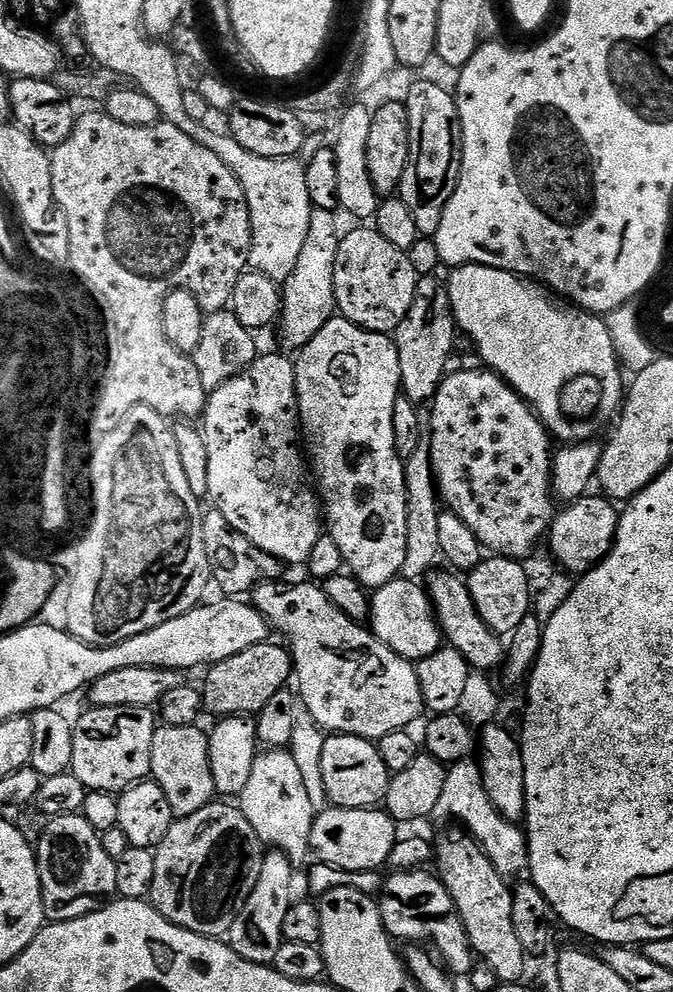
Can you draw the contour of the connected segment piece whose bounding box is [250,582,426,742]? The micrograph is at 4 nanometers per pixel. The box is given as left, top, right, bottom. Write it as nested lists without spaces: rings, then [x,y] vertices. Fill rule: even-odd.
[[[269,582],[260,584],[250,593],[254,607],[275,631],[277,628],[285,636],[283,639],[292,654],[294,684],[298,689],[298,699],[303,711],[311,714],[316,725],[323,728],[325,733],[357,736],[373,742],[386,738],[386,734],[411,729],[411,724],[426,712],[422,686],[418,686],[418,674],[413,661],[403,660],[378,637],[373,636],[363,623],[342,614],[342,610],[338,610],[338,606],[330,602],[319,583],[307,583],[296,584],[293,588],[284,588],[280,592],[279,583]]]

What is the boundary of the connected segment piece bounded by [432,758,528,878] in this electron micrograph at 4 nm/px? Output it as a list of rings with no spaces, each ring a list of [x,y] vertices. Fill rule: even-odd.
[[[475,759],[459,760],[448,768],[446,786],[442,786],[442,795],[438,797],[438,806],[434,806],[432,816],[440,820],[457,820],[460,823],[457,825],[475,840],[500,876],[513,878],[527,869],[528,837],[525,829],[519,823],[505,818],[494,806],[494,802],[490,802],[484,776]]]

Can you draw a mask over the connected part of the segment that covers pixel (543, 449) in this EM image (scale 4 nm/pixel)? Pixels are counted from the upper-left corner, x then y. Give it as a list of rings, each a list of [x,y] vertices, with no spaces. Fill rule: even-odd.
[[[472,368],[469,372],[453,372],[449,371],[439,384],[436,397],[431,401],[432,408],[432,428],[430,424],[430,443],[432,446],[432,475],[436,478],[436,487],[438,489],[439,499],[442,501],[443,507],[447,511],[458,514],[458,518],[462,518],[462,522],[466,522],[466,526],[470,526],[470,530],[474,530],[474,534],[480,539],[481,544],[489,553],[497,556],[506,556],[509,560],[527,561],[527,556],[536,548],[539,540],[543,541],[547,537],[554,517],[557,515],[558,508],[552,505],[554,503],[554,495],[552,488],[552,463],[554,455],[553,437],[550,435],[544,423],[540,421],[539,416],[533,412],[532,407],[526,403],[523,398],[515,390],[509,386],[500,376],[491,370],[483,370]]]

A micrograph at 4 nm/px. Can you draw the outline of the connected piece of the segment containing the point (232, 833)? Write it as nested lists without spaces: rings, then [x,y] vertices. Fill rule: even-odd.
[[[213,802],[198,814],[173,819],[166,838],[154,850],[154,886],[150,903],[171,924],[199,936],[224,938],[258,883],[266,845],[232,802]]]

